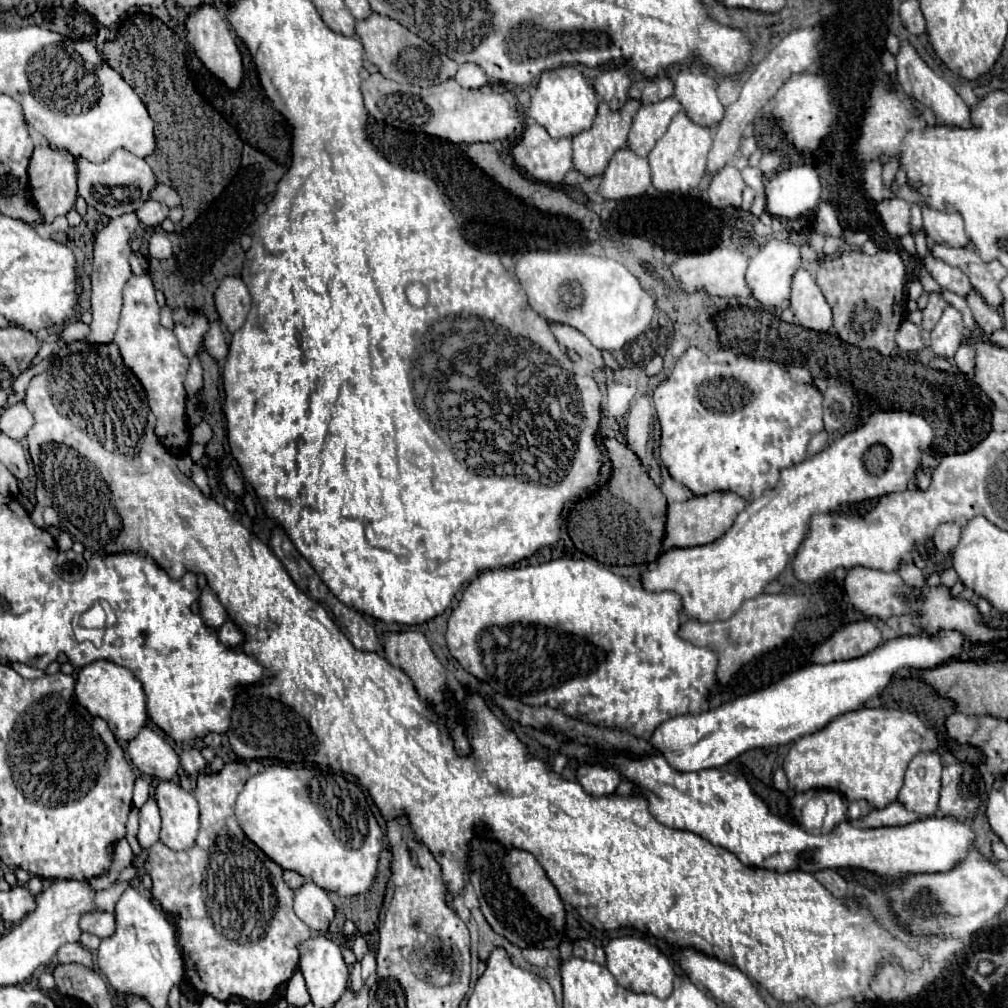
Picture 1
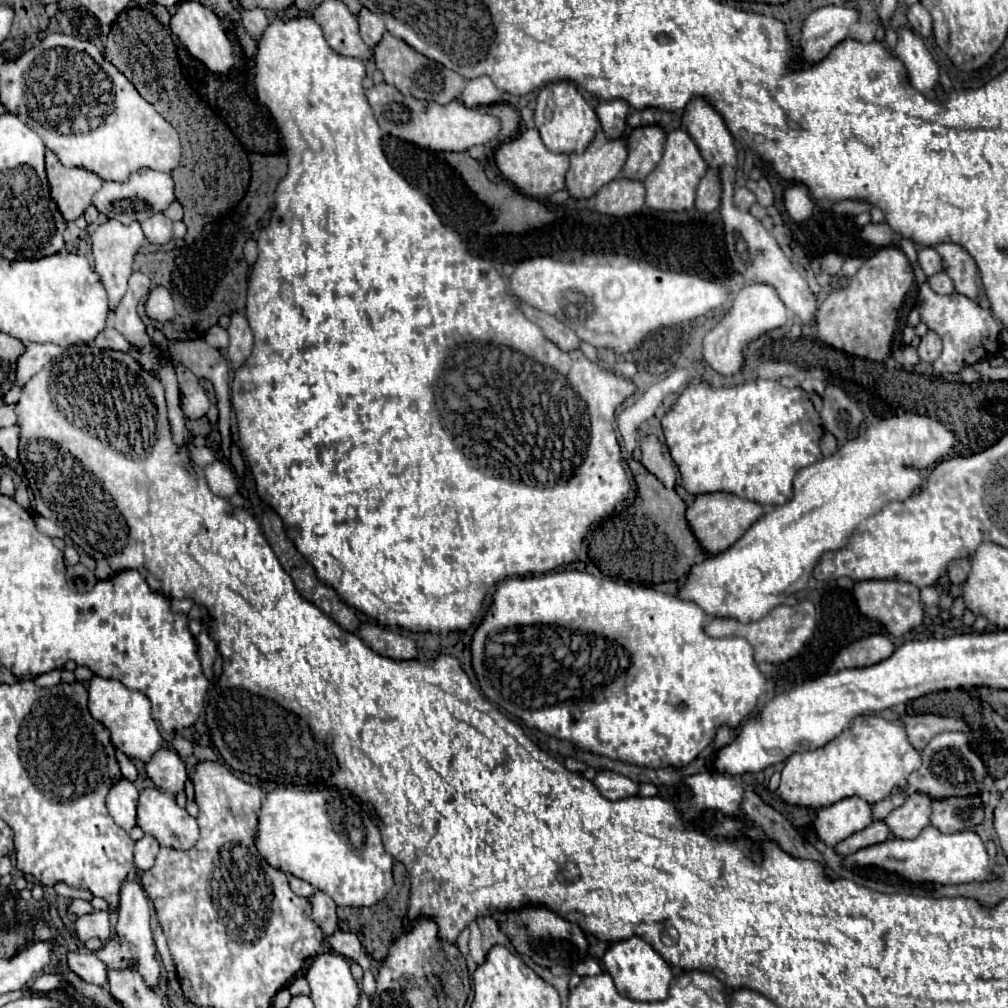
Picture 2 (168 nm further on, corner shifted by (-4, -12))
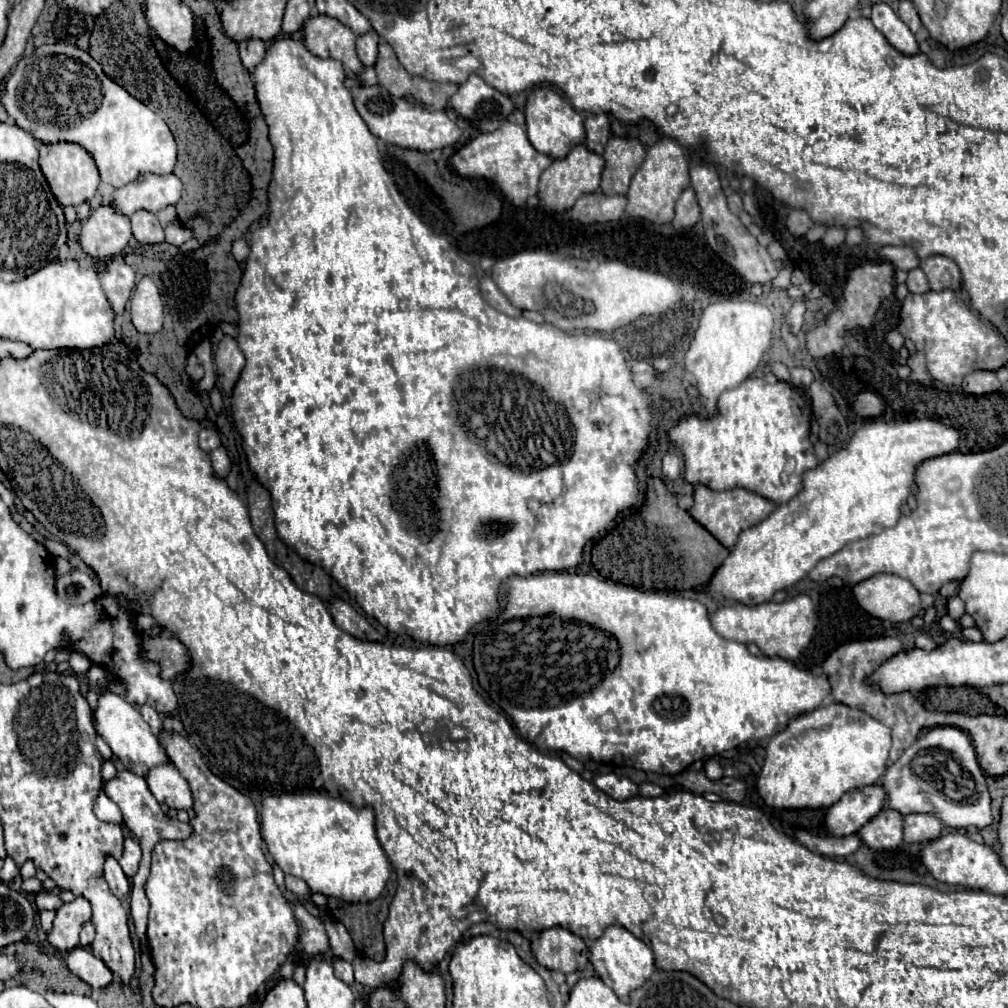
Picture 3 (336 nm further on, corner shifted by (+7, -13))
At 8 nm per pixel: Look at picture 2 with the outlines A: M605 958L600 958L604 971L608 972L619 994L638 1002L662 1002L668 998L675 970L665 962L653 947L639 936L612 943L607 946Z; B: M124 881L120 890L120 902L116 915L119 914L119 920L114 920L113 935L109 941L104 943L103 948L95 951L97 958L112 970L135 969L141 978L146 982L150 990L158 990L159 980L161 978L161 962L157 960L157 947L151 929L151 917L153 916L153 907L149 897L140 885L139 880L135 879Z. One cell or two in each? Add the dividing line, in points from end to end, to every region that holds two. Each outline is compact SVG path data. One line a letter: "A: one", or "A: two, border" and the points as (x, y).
A: one
B: one

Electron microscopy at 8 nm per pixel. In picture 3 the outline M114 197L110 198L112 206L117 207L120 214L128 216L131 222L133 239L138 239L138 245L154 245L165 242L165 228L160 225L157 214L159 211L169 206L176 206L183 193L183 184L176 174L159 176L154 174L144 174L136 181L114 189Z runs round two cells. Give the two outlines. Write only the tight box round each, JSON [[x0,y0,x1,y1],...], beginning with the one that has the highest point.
[[109,174,183,218],[130,211,165,245]]

